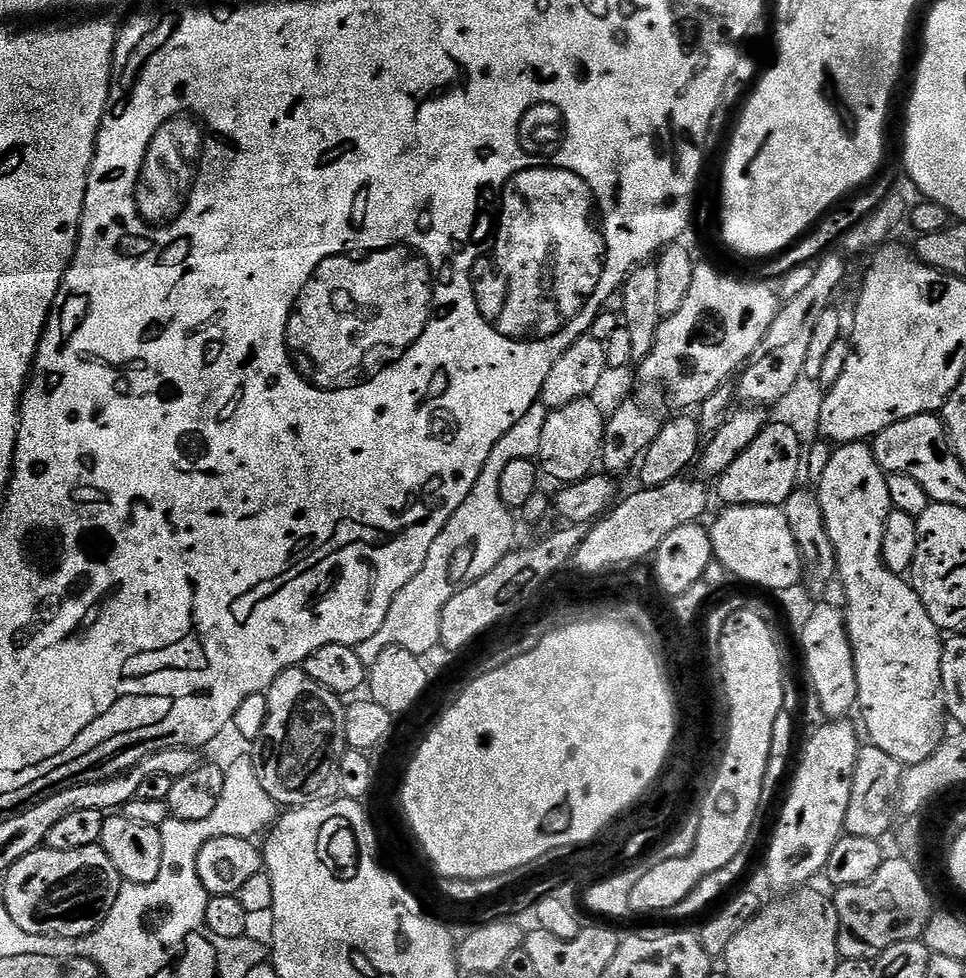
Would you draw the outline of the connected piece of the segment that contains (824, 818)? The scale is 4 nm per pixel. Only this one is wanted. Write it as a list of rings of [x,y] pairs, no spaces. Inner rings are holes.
[[[844,718],[835,722],[824,722],[820,729],[804,744],[804,749],[799,749],[800,765],[795,765],[794,775],[786,788],[786,795],[779,805],[780,817],[776,820],[776,829],[772,832],[772,841],[768,844],[768,861],[764,868],[768,871],[768,880],[776,888],[788,888],[784,890],[796,890],[807,880],[819,877],[823,873],[826,862],[830,858],[830,850],[845,835],[844,823],[846,822],[846,809],[850,806],[850,790],[854,782],[854,766],[862,747],[862,740],[856,737],[856,728]]]

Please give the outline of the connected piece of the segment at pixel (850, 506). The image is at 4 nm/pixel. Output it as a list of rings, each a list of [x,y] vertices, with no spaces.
[[[871,443],[841,444],[835,451],[824,464],[818,495],[830,542],[836,548],[835,575],[840,576],[840,584],[844,587],[842,611],[856,667],[860,695],[858,713],[864,719],[867,739],[886,750],[886,754],[890,754],[901,764],[909,766],[934,755],[940,741],[946,736],[942,690],[942,633],[934,626],[934,622],[930,622],[930,614],[926,614],[926,606],[912,589],[911,583],[884,565],[882,534],[886,518],[894,509],[890,502],[888,476],[876,461]]]

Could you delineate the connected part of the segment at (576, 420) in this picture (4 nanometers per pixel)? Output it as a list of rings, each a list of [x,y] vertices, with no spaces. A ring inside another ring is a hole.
[[[591,398],[570,402],[570,406],[562,406],[549,411],[546,426],[542,426],[542,446],[538,457],[538,467],[545,477],[557,480],[557,485],[573,484],[576,480],[584,480],[593,475],[595,466],[600,460],[600,451],[604,445],[604,425],[606,415],[595,406]]]

